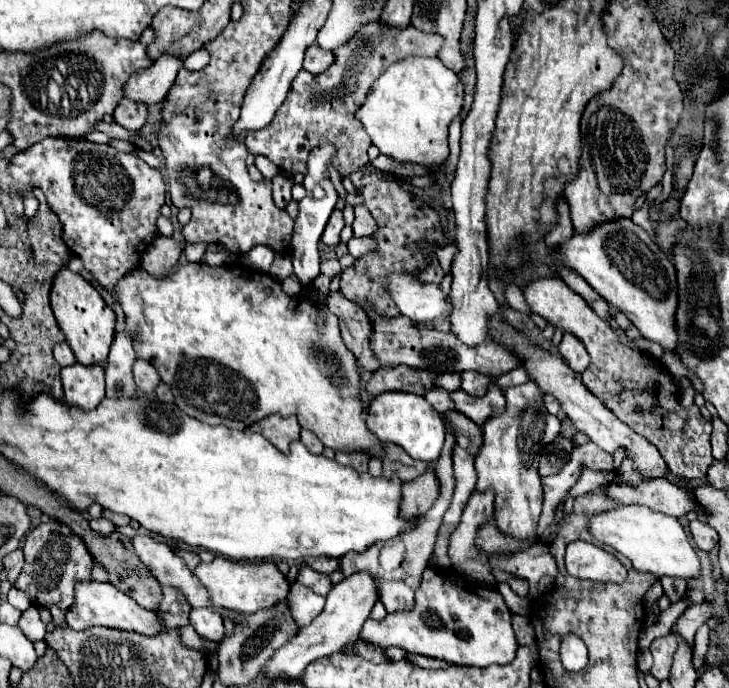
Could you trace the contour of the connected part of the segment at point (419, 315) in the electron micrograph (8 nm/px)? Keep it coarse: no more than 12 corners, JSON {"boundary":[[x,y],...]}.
{"boundary":[[390,276],[400,314],[414,322],[450,318],[454,306],[438,284]]}

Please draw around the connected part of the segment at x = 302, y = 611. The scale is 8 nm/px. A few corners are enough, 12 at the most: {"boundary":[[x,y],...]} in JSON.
{"boundary":[[298,582],[292,584],[290,608],[298,626],[322,612],[326,598]]}

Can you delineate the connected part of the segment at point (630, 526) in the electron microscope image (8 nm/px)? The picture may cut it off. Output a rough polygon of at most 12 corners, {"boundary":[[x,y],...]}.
{"boundary":[[626,504],[590,520],[636,572],[700,578],[678,518]]}

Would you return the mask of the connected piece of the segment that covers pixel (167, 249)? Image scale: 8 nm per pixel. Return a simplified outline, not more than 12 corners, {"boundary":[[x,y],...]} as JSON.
{"boundary":[[158,236],[142,252],[140,266],[166,276],[182,246]]}

